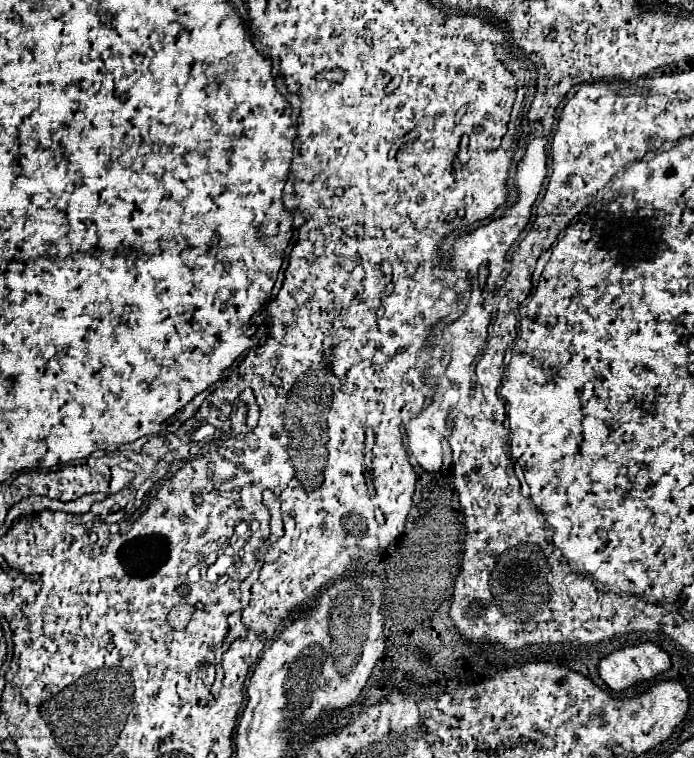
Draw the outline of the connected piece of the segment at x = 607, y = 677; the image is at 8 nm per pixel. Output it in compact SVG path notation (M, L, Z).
M654 643L624 647L598 663L602 681L614 691L626 691L642 681L650 681L670 669L670 655Z

